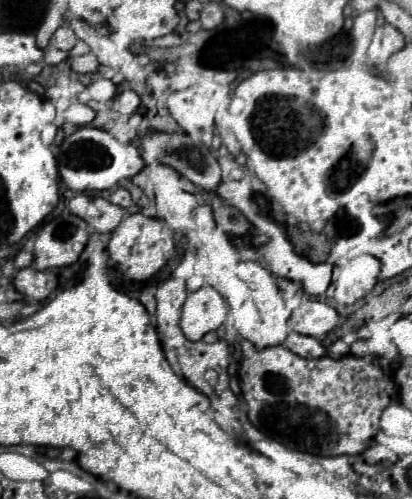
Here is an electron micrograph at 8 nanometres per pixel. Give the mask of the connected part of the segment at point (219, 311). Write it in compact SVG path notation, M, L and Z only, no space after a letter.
M202 286L188 292L186 302L180 312L180 330L188 340L202 340L206 332L218 330L226 320L226 304L216 288Z

